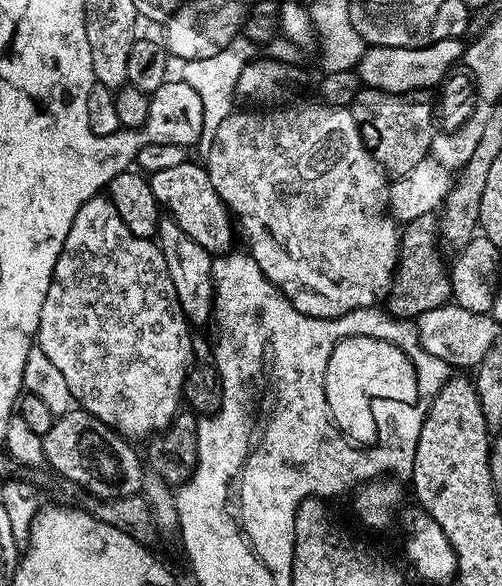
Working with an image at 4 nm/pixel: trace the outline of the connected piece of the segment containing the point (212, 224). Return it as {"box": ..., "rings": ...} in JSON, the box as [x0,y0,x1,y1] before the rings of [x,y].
{"box":[148,162,233,254],"rings":[[[185,162],[178,166],[169,166],[167,170],[158,170],[148,176],[148,185],[161,209],[170,219],[178,222],[178,226],[186,234],[190,234],[194,242],[198,242],[198,246],[213,254],[223,254],[233,247],[233,217],[222,202],[222,198],[218,198],[218,192],[214,190],[208,177],[208,169],[203,163]]]}

